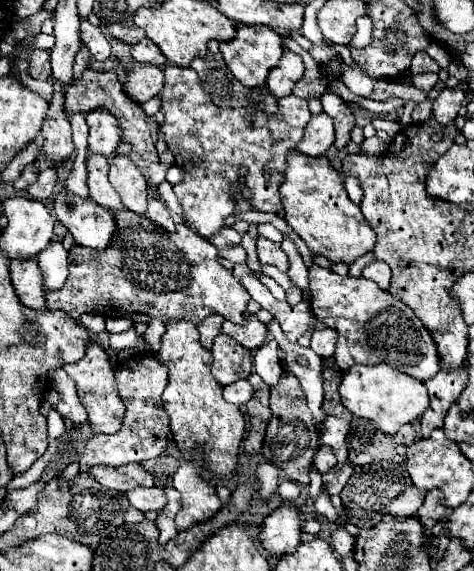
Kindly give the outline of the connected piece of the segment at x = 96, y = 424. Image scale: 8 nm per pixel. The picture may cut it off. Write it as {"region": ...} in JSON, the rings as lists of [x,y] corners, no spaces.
{"region":[[[91,343],[85,357],[73,365],[65,365],[63,371],[75,381],[77,385],[77,395],[79,401],[83,403],[87,415],[89,415],[89,425],[95,433],[117,433],[121,429],[121,419],[125,415],[125,405],[119,401],[117,391],[113,389],[113,369],[109,365],[109,357],[105,349],[97,343]]]}

